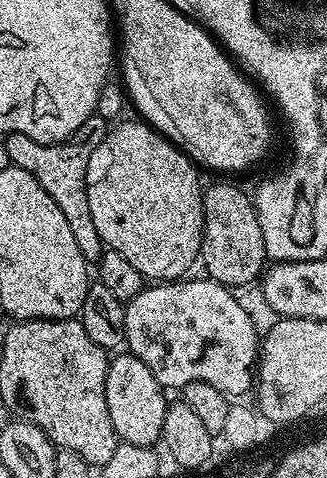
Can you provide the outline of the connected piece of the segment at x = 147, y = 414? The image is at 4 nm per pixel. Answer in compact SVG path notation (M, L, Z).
M129 352L115 353L109 359L106 368L108 416L112 416L112 428L121 441L153 447L161 439L168 405L168 398L162 394L165 394L163 386L152 372L148 372L148 364L144 364L144 360Z

